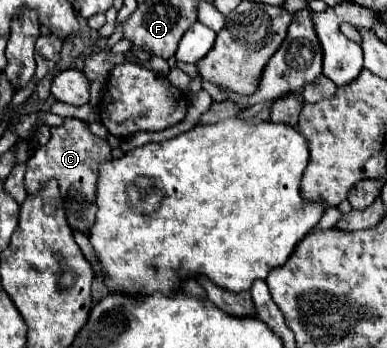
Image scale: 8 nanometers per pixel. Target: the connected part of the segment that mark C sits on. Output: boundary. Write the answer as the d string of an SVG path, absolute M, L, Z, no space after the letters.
M66 117L62 125L51 128L50 143L36 149L28 159L28 171L24 177L24 185L28 195L36 195L40 185L48 179L58 179L62 201L66 203L66 217L72 229L78 229L88 235L88 229L94 225L96 219L96 179L98 179L98 165L102 161L110 161L112 147L106 139L100 139L90 133L88 125L80 119Z

